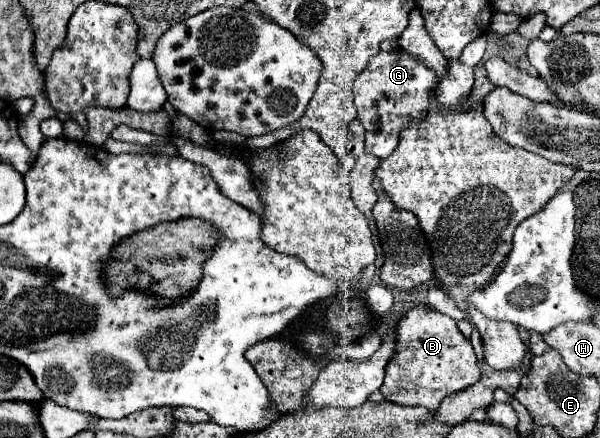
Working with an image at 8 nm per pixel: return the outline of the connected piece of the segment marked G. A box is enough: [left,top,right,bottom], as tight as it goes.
[354,49,438,159]

